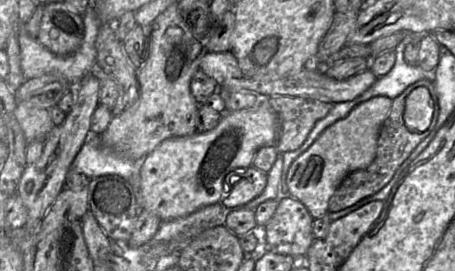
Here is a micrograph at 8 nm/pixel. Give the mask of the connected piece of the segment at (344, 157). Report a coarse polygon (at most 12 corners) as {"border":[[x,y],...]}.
{"border":[[377,96],[292,162],[288,193],[314,219],[373,162],[392,100]]}

